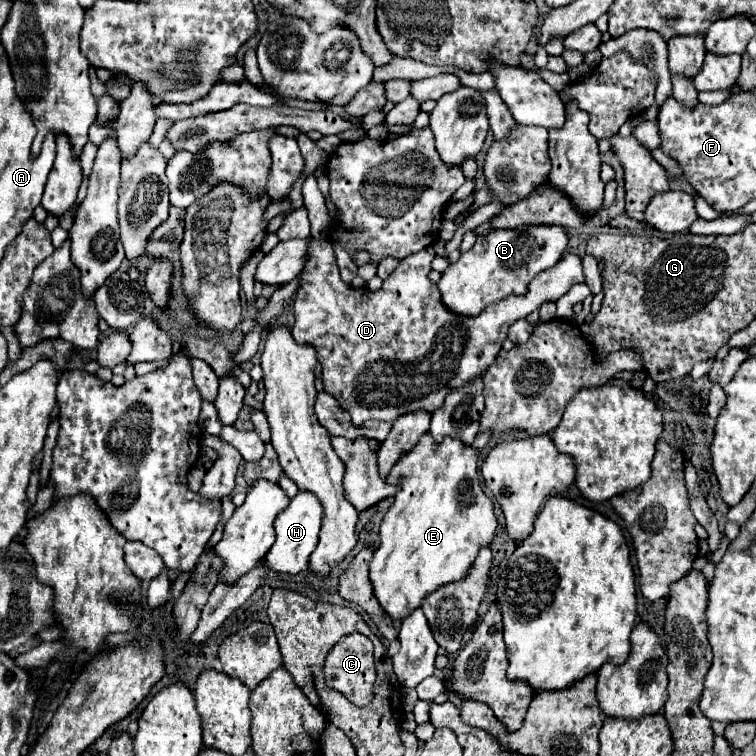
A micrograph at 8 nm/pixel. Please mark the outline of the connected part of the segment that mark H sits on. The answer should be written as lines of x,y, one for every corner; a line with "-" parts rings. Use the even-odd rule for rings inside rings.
300,490
290,500
288,508
282,510
280,516
276,518
276,542
268,550
268,556
266,556
270,570
286,572
286,574
298,574
298,572
306,570
310,554
314,552
318,538
320,538
322,520
324,520
324,508
322,508
320,500
316,498
316,494
308,492
308,490

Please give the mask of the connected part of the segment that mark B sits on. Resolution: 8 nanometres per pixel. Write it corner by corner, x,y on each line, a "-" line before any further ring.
530,224
522,228
488,228
486,234
480,234
474,248
468,252
462,252
460,260
450,264
446,272
442,272
442,278
438,282
438,288
442,292
442,300
452,312
464,314
464,316
478,316
486,306
500,302
508,296
522,296
528,292
530,280
534,280
540,272
552,268
558,264
562,254
568,246
568,234
564,226
544,226
544,224

